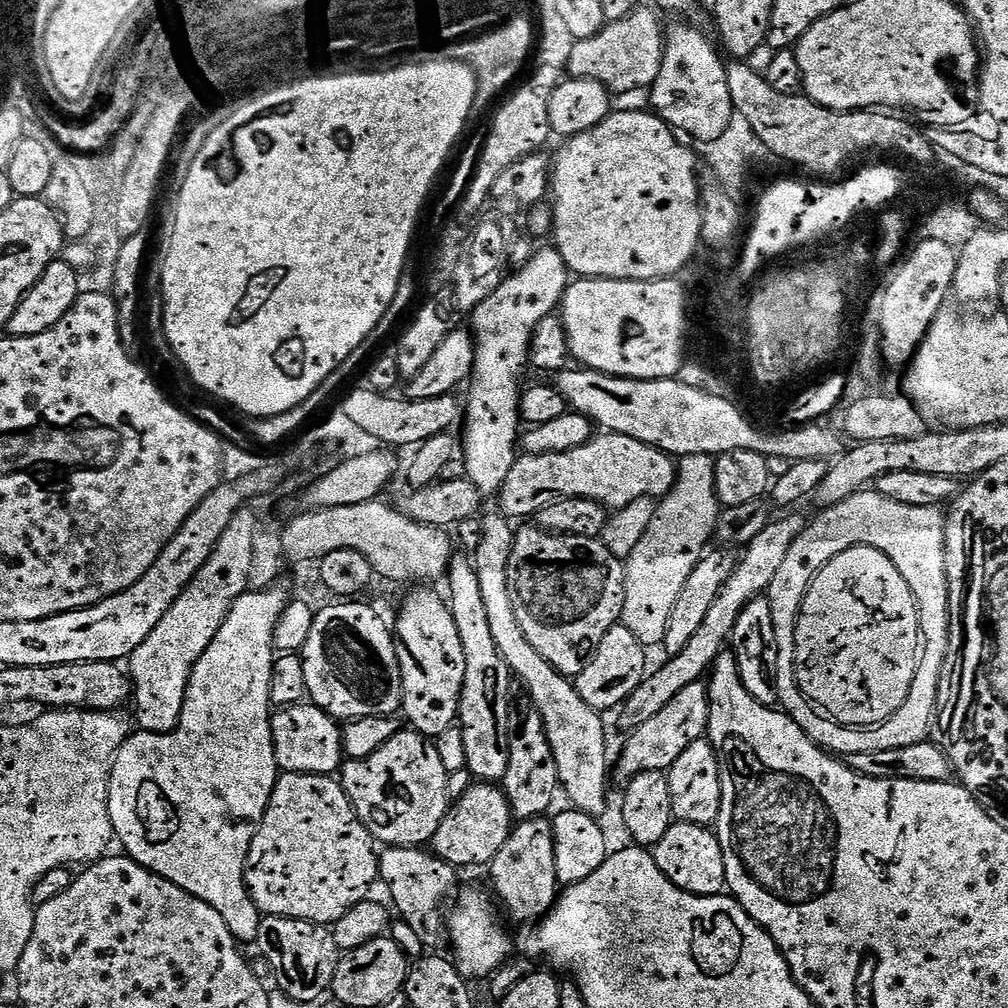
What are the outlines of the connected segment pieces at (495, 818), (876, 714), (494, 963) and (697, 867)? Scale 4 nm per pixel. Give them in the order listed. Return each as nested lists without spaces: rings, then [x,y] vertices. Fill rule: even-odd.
[[[473,782],[462,795],[455,797],[454,803],[444,815],[444,820],[432,836],[430,848],[448,864],[460,870],[472,868],[475,864],[488,866],[498,854],[498,850],[502,850],[502,846],[506,846],[506,838],[512,833],[513,827],[512,807],[508,805],[508,797],[505,796],[503,787],[492,782]]]
[[[868,541],[849,544],[848,548],[841,548],[840,553],[834,554],[822,570],[818,570],[806,590],[796,623],[798,686],[827,715],[849,728],[870,728],[880,724],[890,718],[902,702],[906,702],[922,651],[916,640],[913,597],[908,596],[908,588],[904,588],[906,578],[900,580],[896,572],[888,572],[888,568],[896,564],[896,559],[884,560],[884,556],[880,556],[880,568],[884,568],[884,572],[868,572],[868,548],[872,548]]]
[[[468,888],[462,892],[459,893],[460,901],[459,896],[455,901],[456,909],[454,904],[447,917],[446,936],[449,941],[452,939],[451,955],[456,968],[469,981],[475,982],[483,976],[491,977],[503,969],[500,967],[508,960],[508,932],[496,921],[497,905],[491,895],[488,897],[480,888]]]
[[[673,822],[670,830],[651,849],[658,870],[684,892],[695,896],[719,896],[726,888],[726,866],[722,858],[722,846],[711,827],[702,824]]]

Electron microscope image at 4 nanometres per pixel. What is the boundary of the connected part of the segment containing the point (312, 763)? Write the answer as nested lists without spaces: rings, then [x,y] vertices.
[[[301,702],[291,708],[277,711],[272,717],[272,737],[276,767],[284,772],[332,776],[339,773],[345,763],[341,725],[311,702]]]

